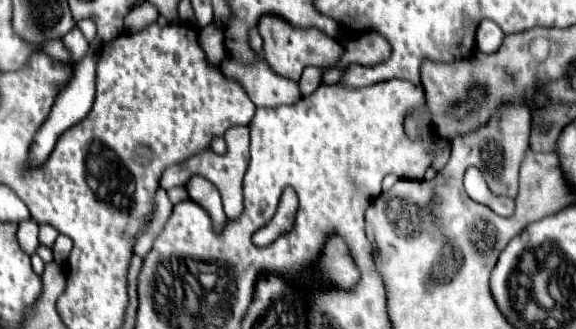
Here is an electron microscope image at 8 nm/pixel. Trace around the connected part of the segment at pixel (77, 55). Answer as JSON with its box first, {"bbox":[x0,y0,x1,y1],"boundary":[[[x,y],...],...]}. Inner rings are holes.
{"bbox":[63,26,89,62],"boundary":[[[77,26],[63,36],[63,44],[69,50],[73,62],[79,62],[87,54],[87,50],[89,50],[89,42],[85,40],[85,36],[81,34],[81,30]]]}

